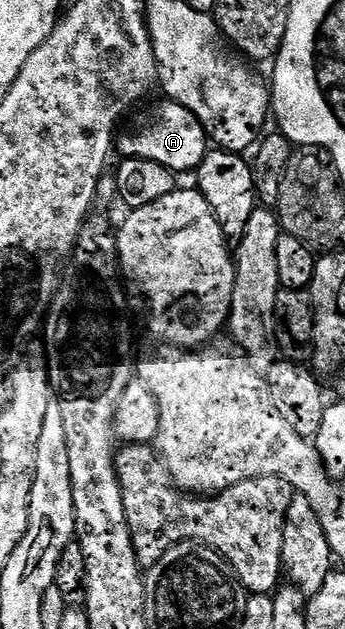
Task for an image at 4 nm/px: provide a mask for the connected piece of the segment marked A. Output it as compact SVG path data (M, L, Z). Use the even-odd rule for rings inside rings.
M163 101L163 104L152 113L147 127L139 127L136 131L129 132L120 143L119 140L117 143L117 151L120 151L120 156L134 157L136 160L146 161L156 168L166 169L171 173L176 173L175 171L194 172L200 161L207 155L208 150L209 140L201 121L197 121L197 117L193 117L193 113L189 113L189 109L170 101Z

